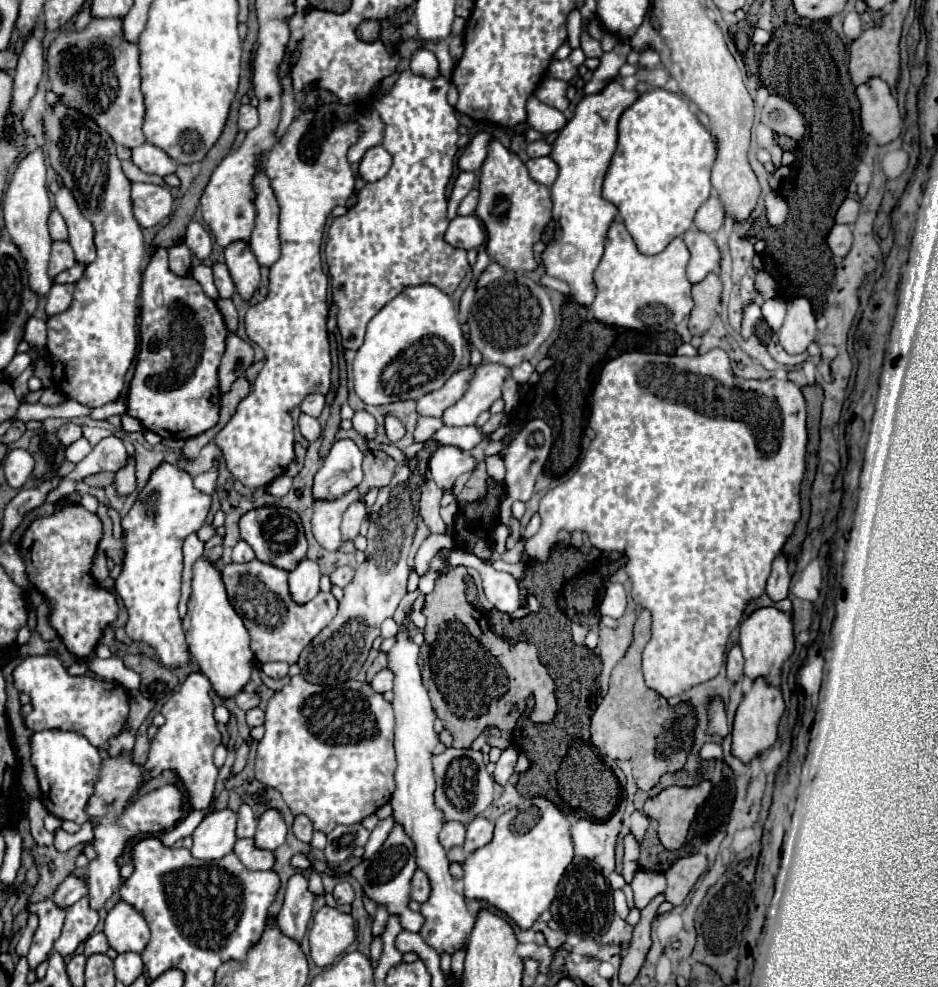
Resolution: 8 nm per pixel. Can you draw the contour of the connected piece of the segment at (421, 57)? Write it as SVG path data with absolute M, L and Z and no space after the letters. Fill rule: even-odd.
M417 48L411 56L411 68L413 74L425 76L425 78L437 78L439 76L439 64L437 58L431 50L427 48Z

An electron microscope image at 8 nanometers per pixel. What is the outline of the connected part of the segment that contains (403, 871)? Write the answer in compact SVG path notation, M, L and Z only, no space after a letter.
M397 824L393 828L393 832L389 834L389 838L385 840L385 844L371 858L365 858L365 860L361 860L361 864L353 866L349 870L349 874L361 884L361 890L363 890L363 894L367 898L371 898L377 906L385 906L389 914L395 914L399 918L399 924L401 924L403 930L419 932L423 922L425 922L425 918L421 916L421 912L409 910L411 878L413 878L415 870L417 870L417 864L415 864L413 842L405 834L405 830Z

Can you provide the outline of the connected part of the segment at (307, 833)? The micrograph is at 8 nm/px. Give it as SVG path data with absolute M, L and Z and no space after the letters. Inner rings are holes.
M297 816L295 822L293 822L293 834L295 834L301 842L309 844L309 842L311 842L311 834L313 834L313 824L311 824L311 820L309 820L307 816Z

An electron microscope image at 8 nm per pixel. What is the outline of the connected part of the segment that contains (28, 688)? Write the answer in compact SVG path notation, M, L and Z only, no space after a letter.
M27 656L23 658L15 670L13 670L13 680L15 680L15 688L19 692L25 692L31 696L33 702L33 712L25 718L27 728L31 728L33 732L39 732L41 728L61 728L61 730L73 730L73 732L81 732L93 746L97 748L107 748L105 740L117 732L121 732L125 718L129 714L129 696L123 690L121 684L115 682L105 682L93 676L69 676L67 670L63 668L63 664L55 658L55 656Z

